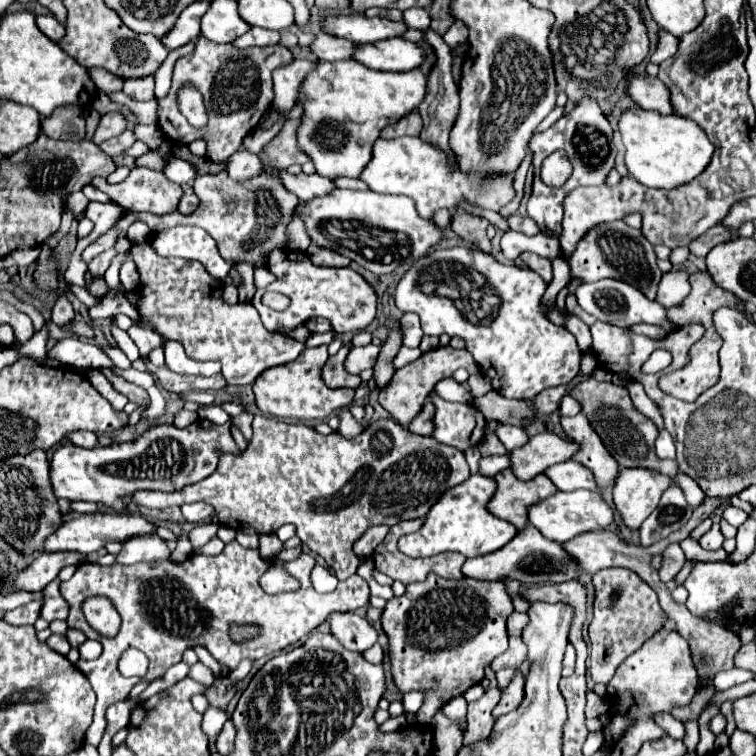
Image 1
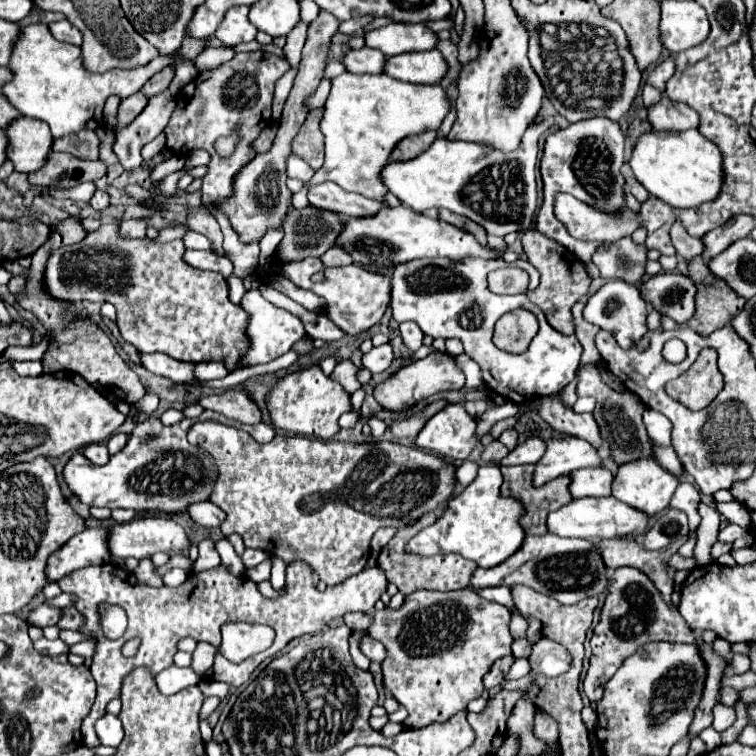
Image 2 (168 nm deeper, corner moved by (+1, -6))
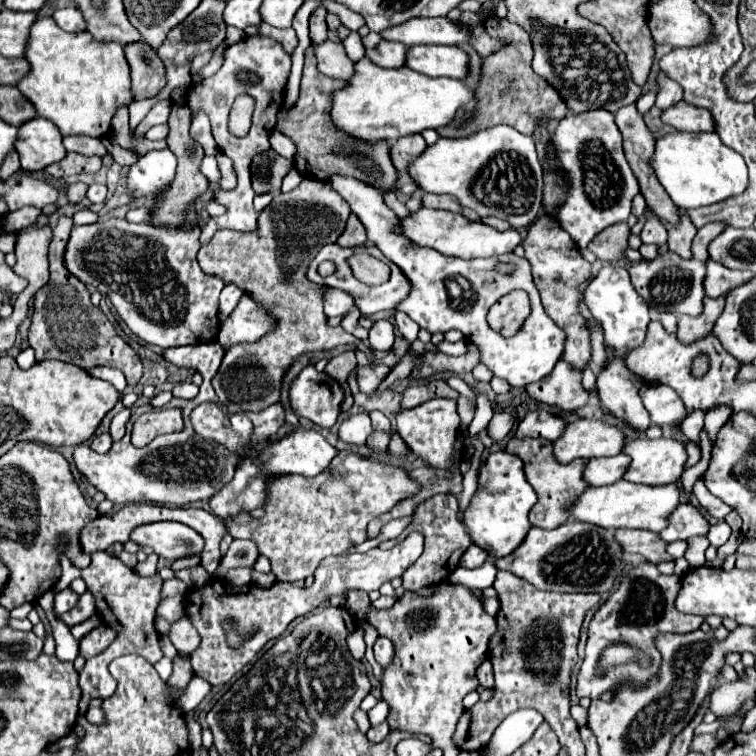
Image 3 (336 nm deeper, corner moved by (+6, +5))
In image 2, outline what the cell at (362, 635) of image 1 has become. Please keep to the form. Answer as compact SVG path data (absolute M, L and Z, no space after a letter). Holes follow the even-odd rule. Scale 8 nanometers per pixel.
M364 635L362 641L360 641L360 649L366 653L366 657L370 661L376 661L376 663L382 663L386 659L386 649L382 643L378 643L376 639L372 639L370 635Z

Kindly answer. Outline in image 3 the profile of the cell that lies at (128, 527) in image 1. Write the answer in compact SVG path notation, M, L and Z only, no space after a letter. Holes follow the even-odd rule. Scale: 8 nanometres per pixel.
M181 522L141 524L131 532L131 540L139 546L151 546L155 554L169 560L199 554L203 548L201 536Z

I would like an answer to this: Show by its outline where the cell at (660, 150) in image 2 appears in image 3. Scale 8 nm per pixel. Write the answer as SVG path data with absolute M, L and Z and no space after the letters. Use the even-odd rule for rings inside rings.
M673 132L673 134L665 134L665 136L657 138L655 152L653 152L649 164L653 166L655 176L661 182L661 186L665 188L665 192L683 210L721 202L729 196L741 194L747 188L747 166L745 166L743 156L737 154L735 150L727 148L715 132Z

